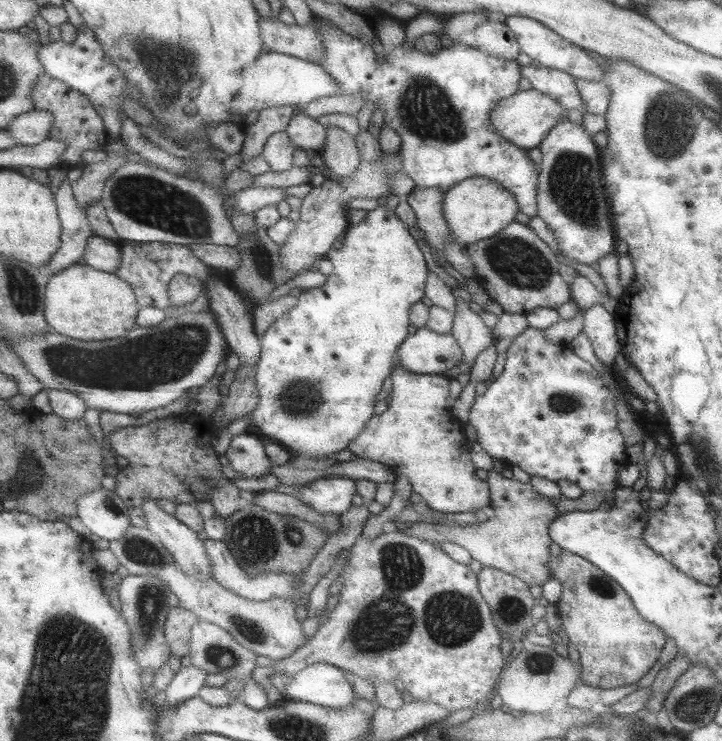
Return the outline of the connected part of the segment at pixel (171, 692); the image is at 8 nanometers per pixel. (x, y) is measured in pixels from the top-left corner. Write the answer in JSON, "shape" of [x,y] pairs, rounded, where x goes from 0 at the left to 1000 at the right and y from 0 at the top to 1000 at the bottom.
{"shape":[[[266,895],[251,901],[229,934],[230,951],[245,953],[251,947],[259,947],[259,945],[274,939],[285,926],[287,912],[289,912],[287,904],[273,901]]]}

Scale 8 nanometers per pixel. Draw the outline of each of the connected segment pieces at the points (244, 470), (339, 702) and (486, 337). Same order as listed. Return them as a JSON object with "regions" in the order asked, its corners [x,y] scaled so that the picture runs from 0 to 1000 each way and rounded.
{"regions":[[[[341,583],[321,591],[312,613],[320,629],[341,646],[375,641],[373,632],[381,628],[373,621],[363,592]]],[[[450,893],[431,896],[403,915],[403,922],[395,927],[395,943],[431,947],[450,955],[486,955],[494,947],[489,926],[478,918],[472,901]]],[[[629,404],[630,416],[623,449],[640,470],[640,487],[654,493],[661,478],[669,475],[669,471],[681,464],[686,456],[681,444],[676,444],[669,430],[650,417],[647,406]]]]}

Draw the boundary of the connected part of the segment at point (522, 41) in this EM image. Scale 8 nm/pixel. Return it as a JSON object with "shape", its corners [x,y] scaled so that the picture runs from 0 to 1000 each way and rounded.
{"shape":[[[708,20],[699,23],[698,31],[709,43],[720,69],[734,76],[737,81],[744,81],[749,90],[780,96],[796,107],[819,108],[819,111],[835,108],[837,96],[821,78],[810,72],[810,66],[785,57],[748,30],[726,22]]]}

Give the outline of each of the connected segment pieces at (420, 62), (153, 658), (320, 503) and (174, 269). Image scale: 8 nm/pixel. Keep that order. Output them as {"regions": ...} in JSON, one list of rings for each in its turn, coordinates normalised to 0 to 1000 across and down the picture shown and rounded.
{"regions":[[[[464,31],[446,32],[442,35],[442,43],[449,49],[452,62],[450,78],[442,86],[468,108],[475,126],[494,126],[499,138],[506,142],[519,138],[518,146],[532,151],[530,166],[553,182],[558,220],[555,232],[569,242],[576,252],[605,254],[611,256],[611,262],[616,262],[639,243],[675,240],[680,246],[688,246],[715,269],[720,287],[730,293],[744,293],[744,224],[733,215],[731,202],[699,190],[676,167],[676,154],[687,138],[717,123],[716,112],[723,103],[717,93],[720,88],[713,80],[684,77],[673,69],[634,57],[627,57],[625,63],[618,63],[614,58],[614,63],[602,72],[583,72],[572,62],[558,58],[535,73],[528,85],[522,85],[514,62],[482,47]]],[[[177,775],[165,791],[168,829],[170,829],[180,850],[183,852],[184,880],[187,889],[193,893],[195,904],[206,903],[216,908],[220,903],[231,896],[237,888],[238,874],[230,862],[230,839],[237,822],[251,819],[251,808],[241,800],[241,796],[217,776],[186,776]]],[[[458,642],[429,650],[411,669],[442,691],[475,695],[490,683],[492,667],[494,649],[490,645]]],[[[170,325],[169,339],[170,354],[162,370],[181,383],[195,416],[212,413],[234,418],[238,414],[234,387],[240,375],[248,370],[259,370],[281,381],[287,381],[287,375],[294,370],[292,360],[269,341],[263,331],[220,325],[199,328]]]]}

